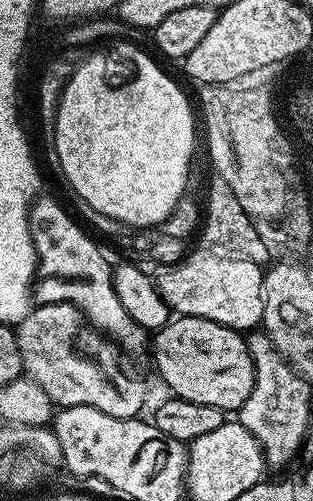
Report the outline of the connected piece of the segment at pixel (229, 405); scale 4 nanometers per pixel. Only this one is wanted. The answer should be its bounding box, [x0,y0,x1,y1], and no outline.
[156,316,255,411]

